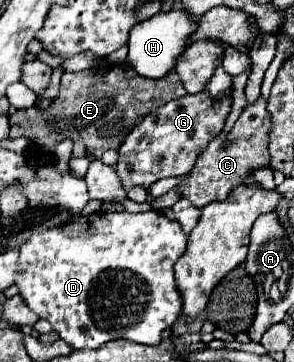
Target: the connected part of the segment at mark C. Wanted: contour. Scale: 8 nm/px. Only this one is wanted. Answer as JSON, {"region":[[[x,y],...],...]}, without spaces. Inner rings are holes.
{"region":[[[258,97],[256,103],[246,103],[234,127],[228,133],[220,131],[210,141],[210,145],[196,159],[194,169],[188,173],[184,181],[180,181],[174,187],[174,191],[178,191],[180,197],[186,197],[198,209],[202,209],[212,201],[224,201],[236,187],[244,185],[250,171],[260,167],[270,167],[270,159],[272,159],[268,153],[270,129],[272,129],[272,117],[266,109],[264,97]]]}

